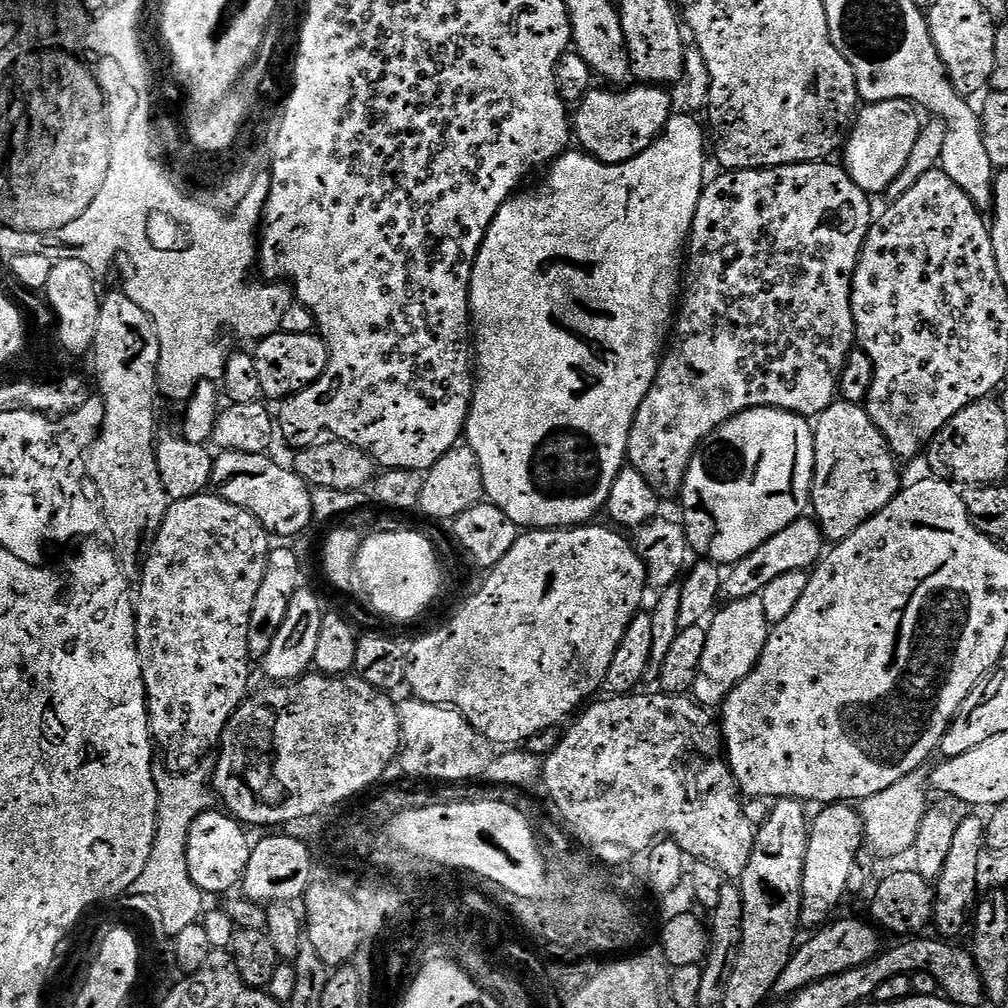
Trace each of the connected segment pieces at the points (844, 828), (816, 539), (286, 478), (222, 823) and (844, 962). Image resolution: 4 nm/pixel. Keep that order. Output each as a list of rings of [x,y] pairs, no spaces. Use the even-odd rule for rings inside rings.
[[[851,803],[829,804],[817,812],[820,813],[811,817],[808,830],[808,849],[802,878],[802,916],[805,921],[813,920],[816,926],[820,926],[833,915],[831,912],[839,906],[840,899],[846,896],[847,878],[855,866],[857,854],[862,850],[865,836],[860,813]]]
[[[812,518],[796,520],[790,526],[786,526],[786,530],[774,534],[774,538],[762,542],[758,550],[746,554],[746,558],[727,569],[724,585],[720,588],[721,597],[729,601],[758,596],[763,588],[770,586],[770,582],[774,582],[774,578],[779,578],[781,574],[790,574],[794,570],[808,572],[815,568],[825,552],[826,541],[820,532],[819,523]]]
[[[224,450],[219,455],[212,461],[211,487],[218,490],[226,502],[242,506],[242,510],[254,514],[254,518],[261,520],[273,537],[300,536],[313,526],[313,489],[291,467],[283,468],[268,454]]]
[[[209,810],[194,818],[190,838],[186,838],[186,866],[190,866],[190,878],[201,892],[228,894],[241,883],[254,844],[252,840],[248,841],[245,825],[235,816],[224,810],[216,811]]]
[[[865,919],[866,921],[835,920],[825,923],[804,945],[801,943],[795,949],[789,962],[786,963],[786,968],[782,970],[782,974],[778,975],[778,980],[771,993],[773,997],[790,998],[822,978],[830,978],[834,974],[842,974],[846,970],[854,970],[854,966],[862,966],[866,962],[870,962],[881,952],[881,933],[875,923],[869,922],[867,919]]]

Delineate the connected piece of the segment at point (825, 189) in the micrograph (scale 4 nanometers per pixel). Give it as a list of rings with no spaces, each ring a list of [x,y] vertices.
[[[813,162],[810,164],[783,164],[777,168],[742,168],[728,170],[717,180],[709,179],[700,195],[698,210],[694,214],[692,234],[686,245],[686,271],[682,276],[682,299],[678,304],[678,319],[674,324],[676,336],[656,371],[656,380],[646,394],[630,430],[627,463],[636,468],[646,482],[662,498],[681,495],[684,479],[692,456],[700,445],[730,418],[751,408],[780,408],[805,418],[815,418],[826,406],[838,399],[840,371],[844,361],[854,351],[856,327],[852,313],[852,275],[858,266],[866,234],[872,228],[874,211],[869,193],[864,192],[836,162]]]

